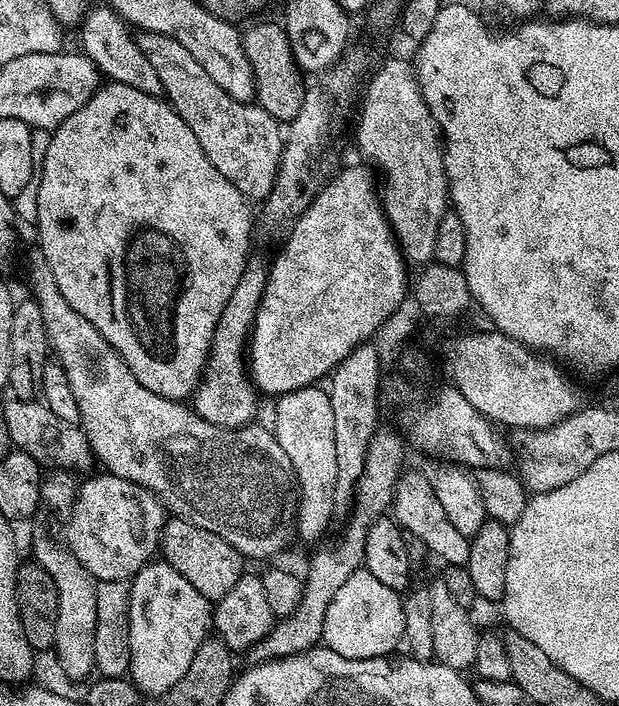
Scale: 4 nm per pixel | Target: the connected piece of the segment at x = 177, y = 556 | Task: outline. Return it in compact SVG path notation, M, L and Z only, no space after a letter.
M168 518L164 521L159 547L162 556L164 552L163 559L174 566L174 570L178 570L178 574L182 574L182 578L186 578L186 582L190 582L190 586L198 590L198 594L202 594L210 602L221 600L223 596L230 594L234 582L238 582L245 571L245 561L240 552L234 550L230 542L218 538L218 534L198 527L187 518L179 519Z

